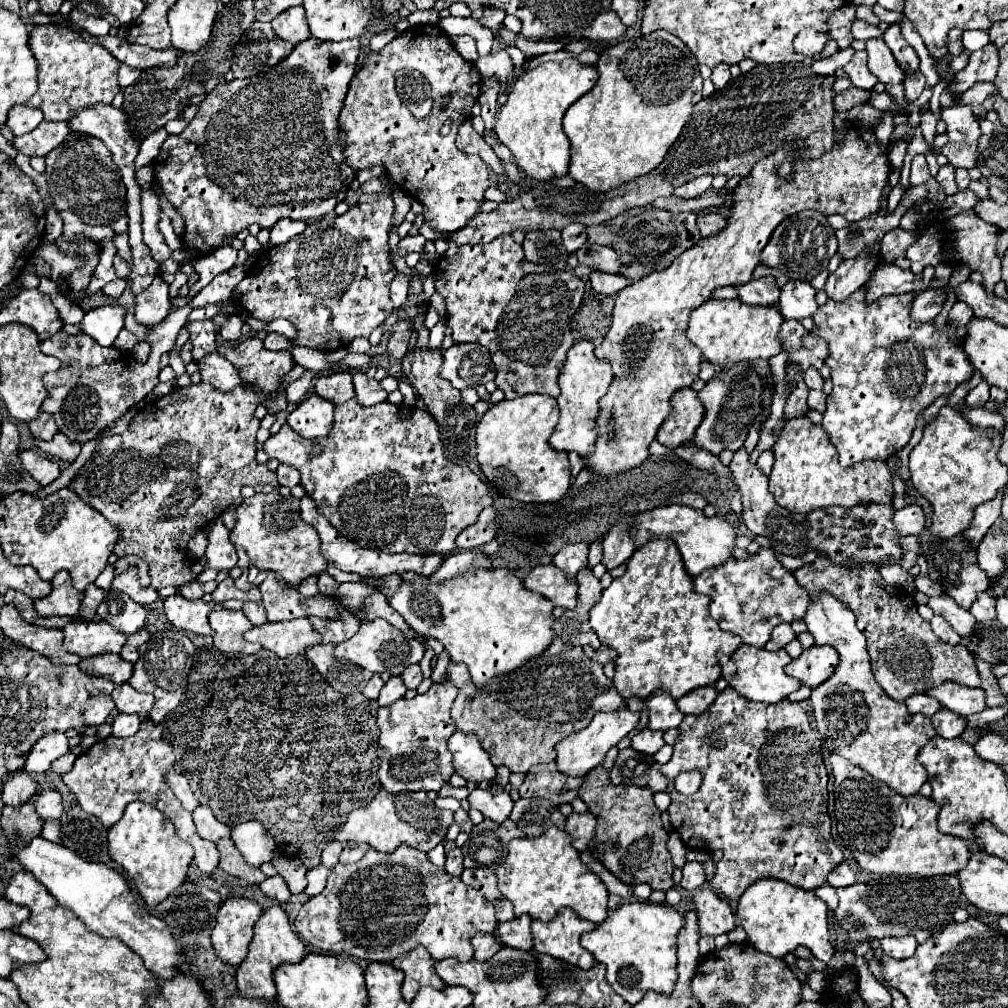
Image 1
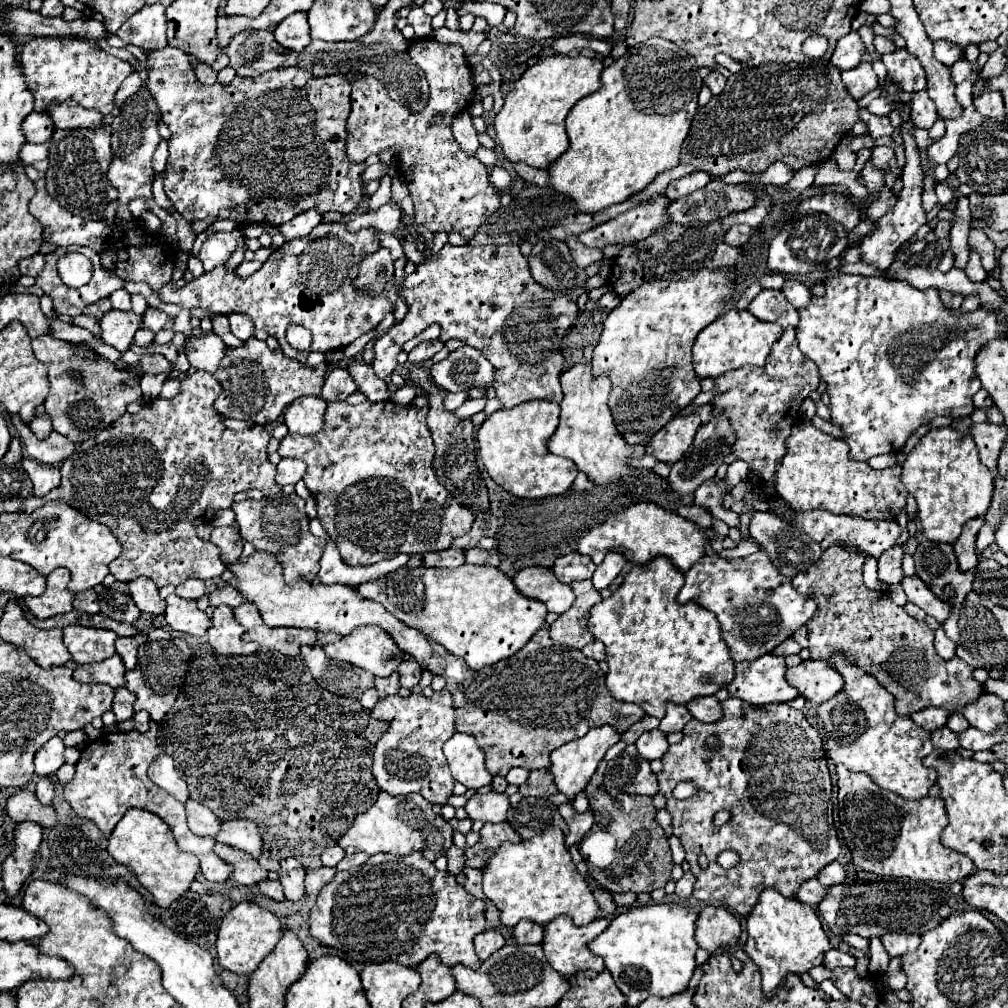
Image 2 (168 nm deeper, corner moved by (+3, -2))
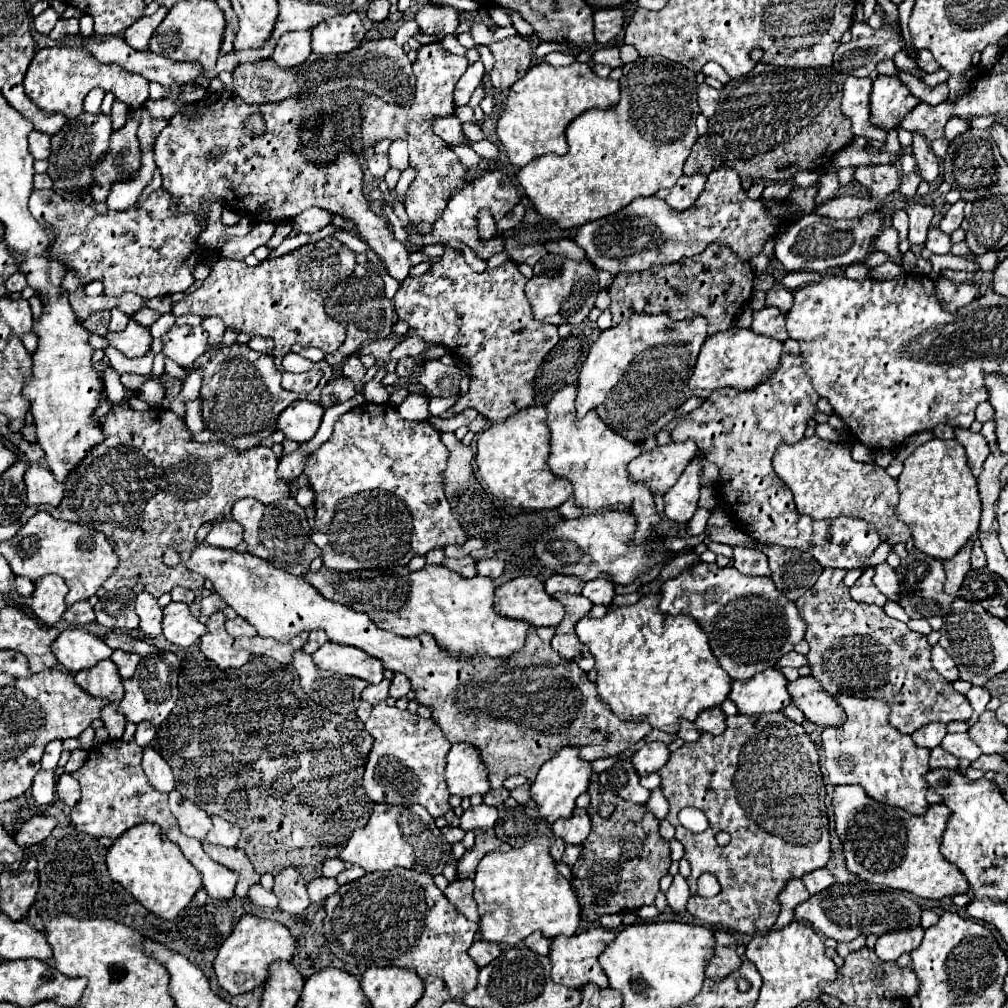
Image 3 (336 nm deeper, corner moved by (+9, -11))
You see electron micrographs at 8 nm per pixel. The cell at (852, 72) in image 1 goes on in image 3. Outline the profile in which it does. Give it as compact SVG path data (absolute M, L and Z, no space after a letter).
M848 76L844 82L844 96L842 96L842 112L852 120L854 138L868 138L884 142L886 132L874 130L868 124L870 118L870 78L854 78Z

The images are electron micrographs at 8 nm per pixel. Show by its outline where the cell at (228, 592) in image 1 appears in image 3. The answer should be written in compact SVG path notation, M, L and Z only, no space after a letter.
M212 592L210 596L206 596L206 598L202 598L202 614L204 616L212 616L216 610L222 610L224 614L226 614L226 610L228 610L230 606L216 594L216 592Z

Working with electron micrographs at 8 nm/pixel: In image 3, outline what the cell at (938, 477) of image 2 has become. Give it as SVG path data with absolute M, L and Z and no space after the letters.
M930 440L914 450L904 462L898 478L900 500L896 516L910 526L914 546L938 560L952 558L976 532L980 524L980 496L972 476L966 452L958 440Z

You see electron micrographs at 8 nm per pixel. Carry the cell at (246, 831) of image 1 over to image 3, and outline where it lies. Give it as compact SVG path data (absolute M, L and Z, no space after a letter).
M212 816L212 828L206 836L206 842L220 844L220 846L226 846L226 848L234 848L236 842L240 840L240 832L242 830L236 824L226 822L220 816Z

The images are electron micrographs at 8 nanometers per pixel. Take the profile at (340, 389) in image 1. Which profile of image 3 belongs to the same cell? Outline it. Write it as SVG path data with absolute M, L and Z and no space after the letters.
M336 376L322 388L320 404L324 408L330 408L330 406L342 404L342 402L354 398L354 396L356 396L356 386L352 384L352 380L346 378L346 376Z

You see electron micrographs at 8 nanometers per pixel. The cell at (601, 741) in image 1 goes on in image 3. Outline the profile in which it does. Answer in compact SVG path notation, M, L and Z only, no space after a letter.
M562 748L552 760L542 764L536 780L532 782L532 800L538 804L538 812L552 826L558 818L570 818L576 806L576 798L588 790L592 768L588 762L578 758L578 748Z

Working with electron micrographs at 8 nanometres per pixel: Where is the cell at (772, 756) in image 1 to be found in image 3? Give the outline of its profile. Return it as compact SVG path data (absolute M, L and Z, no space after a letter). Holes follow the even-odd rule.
M782 712L746 716L728 716L728 728L720 736L702 734L698 742L684 744L672 752L668 764L658 772L662 776L662 792L670 804L666 820L676 828L676 840L684 846L684 856L690 862L692 874L688 876L690 900L688 912L720 928L742 932L748 936L766 934L780 914L778 894L788 880L800 878L816 868L824 868L830 860L830 834L826 816L826 790L822 782L822 772L818 764L818 750L812 744L802 724L788 720ZM694 806L700 808L710 826L702 834L692 834L678 822L678 810ZM728 832L732 836L730 844L720 848L716 844L716 834ZM702 872L710 872L718 878L722 890L714 898L702 898L696 894L696 880Z

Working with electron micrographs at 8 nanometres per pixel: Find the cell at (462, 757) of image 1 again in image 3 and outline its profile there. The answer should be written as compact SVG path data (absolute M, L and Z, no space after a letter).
M452 744L448 752L446 784L450 794L456 796L484 796L490 790L488 772L480 758L480 752L470 744Z

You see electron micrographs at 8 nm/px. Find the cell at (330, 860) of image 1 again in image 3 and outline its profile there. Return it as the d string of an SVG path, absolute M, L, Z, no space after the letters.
M330 858L330 860L324 862L322 874L324 874L326 878L336 878L342 870L344 870L344 862L342 862L340 858Z

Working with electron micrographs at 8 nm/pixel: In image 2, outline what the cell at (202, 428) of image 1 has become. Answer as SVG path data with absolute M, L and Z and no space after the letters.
M196 371L194 375L186 375L182 381L180 381L180 393L174 397L174 399L152 399L150 403L146 403L136 415L130 415L130 413L124 413L120 419L116 419L116 423L112 423L110 427L106 427L96 439L88 439L84 443L80 443L76 447L76 451L64 461L62 465L62 483L60 487L52 489L46 499L62 499L66 501L68 505L72 505L74 509L82 511L86 517L90 517L92 521L98 521L98 523L104 523L106 527L110 527L110 531L116 535L116 539L120 541L120 545L124 547L122 553L110 563L110 573L118 579L118 581L132 581L140 575L152 579L156 583L158 589L166 587L166 585L174 585L178 587L180 583L184 583L186 579L202 579L202 581L210 581L214 577L220 577L224 571L226 571L226 565L222 565L220 557L218 557L218 549L210 543L210 541L200 541L196 537L196 529L204 523L208 523L210 519L214 519L214 515L220 511L220 509L230 509L232 503L234 503L234 495L240 493L240 491L250 491L250 489L260 489L266 497L268 495L274 495L274 493L280 493L282 487L274 481L274 473L276 473L276 465L272 465L268 461L268 453L266 453L266 447L268 447L268 441L270 441L270 433L266 431L266 427L250 427L246 431L232 431L228 427L224 427L224 417L214 409L214 401L220 397L222 393L222 387L220 383L204 373L204 371Z

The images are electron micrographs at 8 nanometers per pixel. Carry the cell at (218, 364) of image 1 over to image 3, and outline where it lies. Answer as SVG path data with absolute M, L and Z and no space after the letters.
M172 326L162 336L164 348L162 352L178 362L180 366L190 366L194 360L198 360L204 350L208 348L208 334L202 326Z

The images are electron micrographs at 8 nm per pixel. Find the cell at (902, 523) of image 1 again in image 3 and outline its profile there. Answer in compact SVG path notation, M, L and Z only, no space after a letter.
M786 340L782 366L766 382L748 392L720 388L700 408L686 414L672 428L670 438L672 442L694 440L702 456L718 466L722 482L718 494L726 504L732 504L728 506L732 518L746 534L754 534L754 540L810 552L824 568L860 568L880 544L874 526L848 516L816 522L798 514L792 492L772 468L772 456L782 442L792 444L804 438L808 420L818 412L818 400L820 396L802 366L798 342Z

